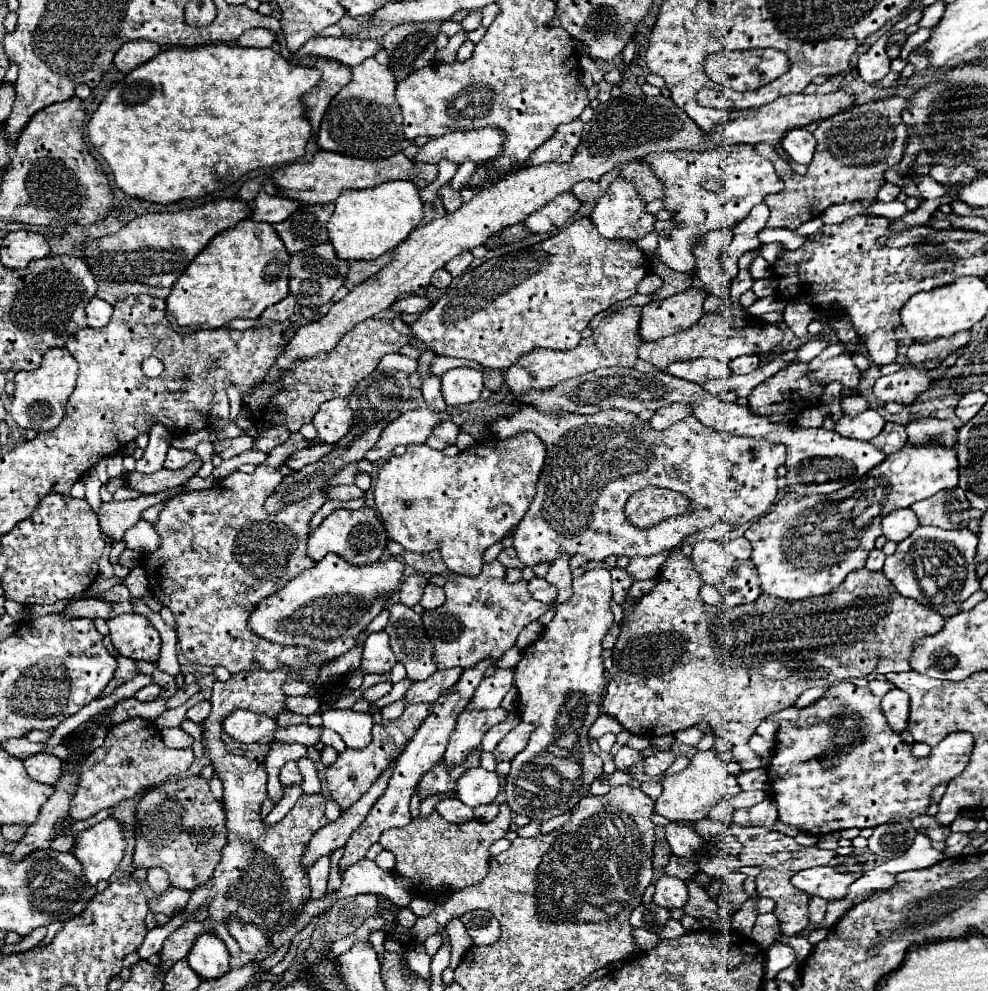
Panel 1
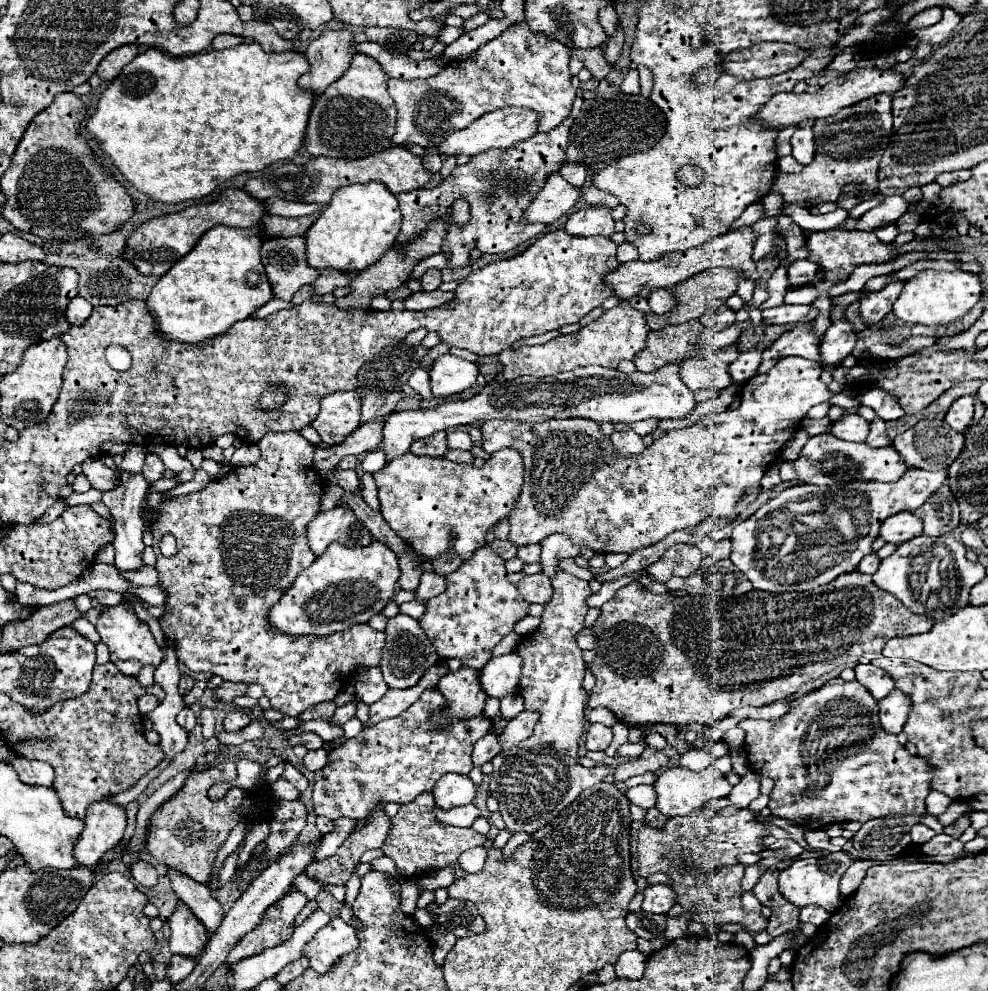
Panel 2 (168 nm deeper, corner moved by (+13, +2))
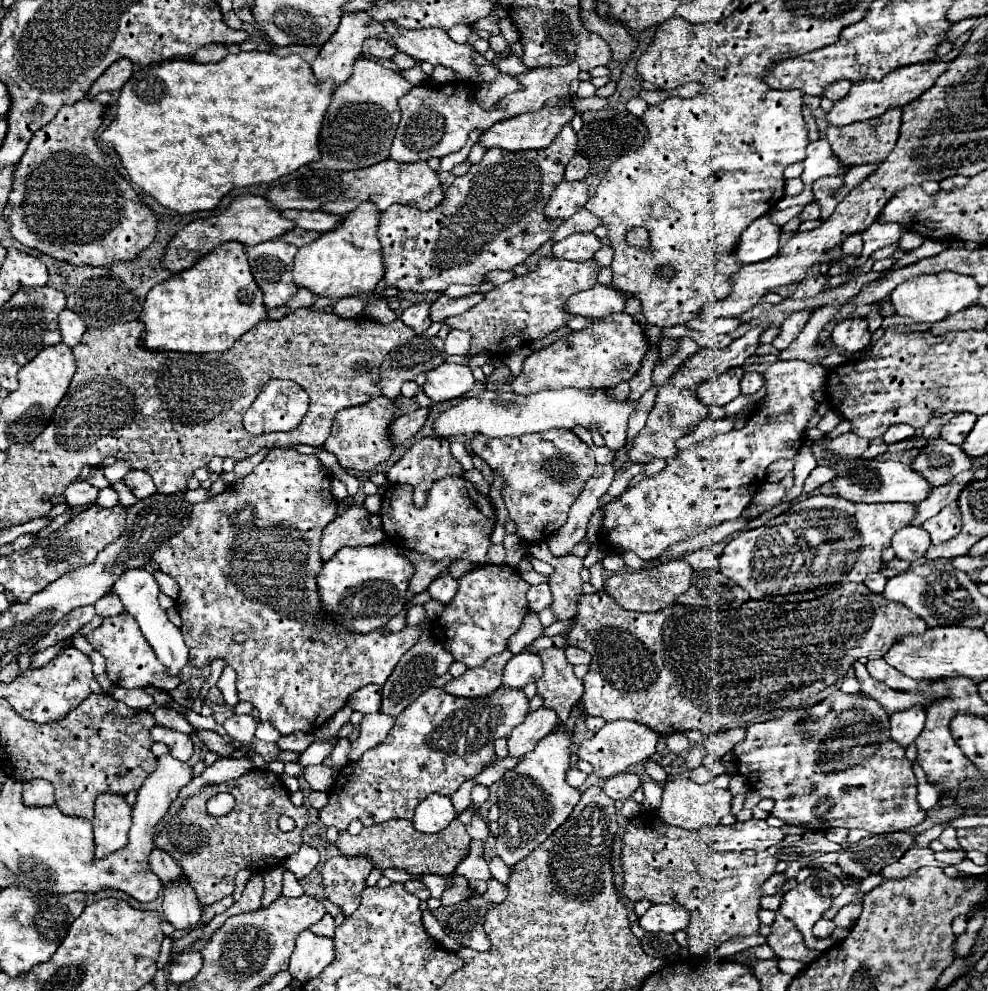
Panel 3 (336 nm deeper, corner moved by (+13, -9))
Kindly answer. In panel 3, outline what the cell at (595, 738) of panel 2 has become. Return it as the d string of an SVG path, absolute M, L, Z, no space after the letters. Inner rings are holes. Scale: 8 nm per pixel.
M614 720L608 722L602 730L598 730L590 740L584 740L578 746L578 758L590 762L594 766L596 776L610 778L620 772L626 772L630 764L650 758L656 752L656 740L658 740L658 732L644 724L630 722L630 720Z

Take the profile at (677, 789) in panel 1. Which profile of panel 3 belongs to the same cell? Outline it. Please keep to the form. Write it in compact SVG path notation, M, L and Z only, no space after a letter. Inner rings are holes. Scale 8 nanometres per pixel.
M674 778L664 786L664 796L658 808L658 816L672 826L698 830L704 824L718 824L730 812L730 802L732 802L732 794L728 790L716 788L712 782L696 784L688 778Z

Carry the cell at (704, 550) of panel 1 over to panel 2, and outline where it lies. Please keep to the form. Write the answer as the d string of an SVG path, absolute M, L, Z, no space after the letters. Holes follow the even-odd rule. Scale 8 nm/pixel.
M678 543L672 545L656 563L648 567L648 575L660 583L666 583L670 577L688 577L698 571L702 563L702 551L696 545Z

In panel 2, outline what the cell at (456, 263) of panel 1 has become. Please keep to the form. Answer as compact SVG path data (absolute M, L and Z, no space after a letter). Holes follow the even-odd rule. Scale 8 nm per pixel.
M428 269L424 275L422 275L422 291L432 291L432 289L438 289L440 283L442 283L442 271L440 269Z

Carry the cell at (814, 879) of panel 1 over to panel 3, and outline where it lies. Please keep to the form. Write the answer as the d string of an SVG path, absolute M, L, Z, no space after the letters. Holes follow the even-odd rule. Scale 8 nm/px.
M834 878L832 882L826 884L826 896L822 894L820 888L808 886L808 882L798 884L796 888L788 890L782 896L780 904L780 914L786 916L796 924L796 928L802 932L804 942L809 948L824 952L836 945L834 939L817 939L812 934L812 926L822 918L822 914L830 908L830 902L834 896L842 892L842 882Z

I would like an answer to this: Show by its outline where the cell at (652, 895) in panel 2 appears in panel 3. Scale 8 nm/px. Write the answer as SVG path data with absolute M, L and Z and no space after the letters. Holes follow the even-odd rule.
M658 904L648 908L648 912L640 916L638 922L646 932L674 934L688 926L690 914L684 906L678 906L678 904Z

